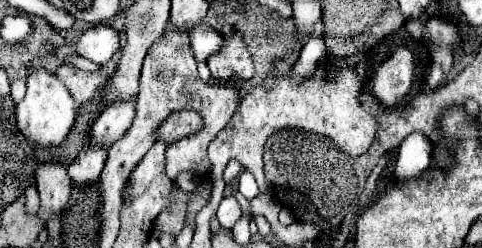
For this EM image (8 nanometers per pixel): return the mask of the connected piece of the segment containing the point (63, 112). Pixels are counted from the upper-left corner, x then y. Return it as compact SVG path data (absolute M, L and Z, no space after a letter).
M36 70L28 76L28 92L22 102L16 104L16 122L18 130L22 132L24 138L28 138L32 144L50 148L58 146L66 134L70 132L74 118L76 118L76 106L74 98L66 90L66 86L54 76L44 70Z

